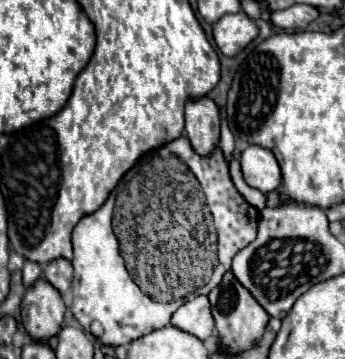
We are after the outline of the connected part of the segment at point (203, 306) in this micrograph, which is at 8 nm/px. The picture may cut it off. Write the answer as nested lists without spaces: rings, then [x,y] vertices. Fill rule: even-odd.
[[[197,296],[185,304],[173,314],[171,324],[195,334],[199,340],[209,340],[213,332],[213,314],[209,308],[209,298],[207,296]]]

